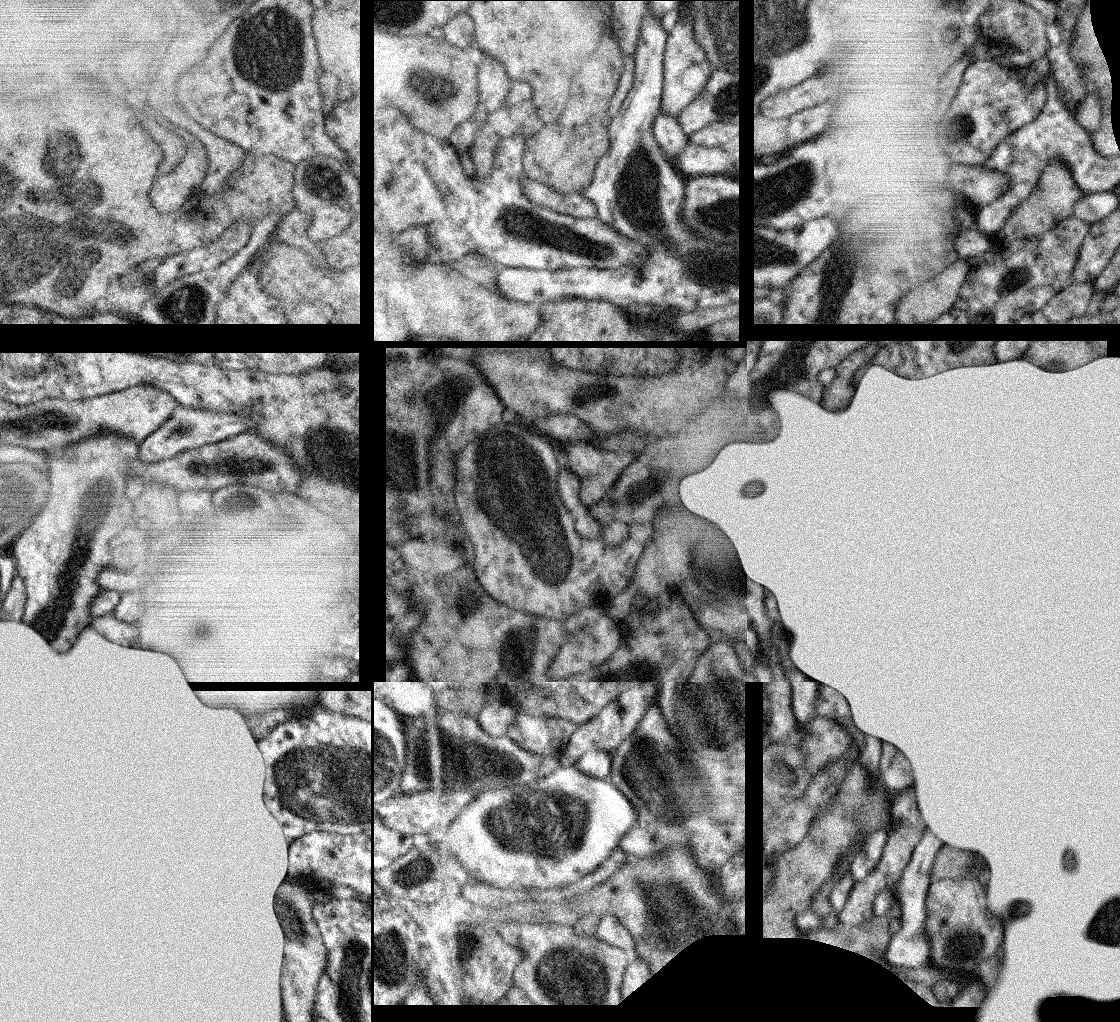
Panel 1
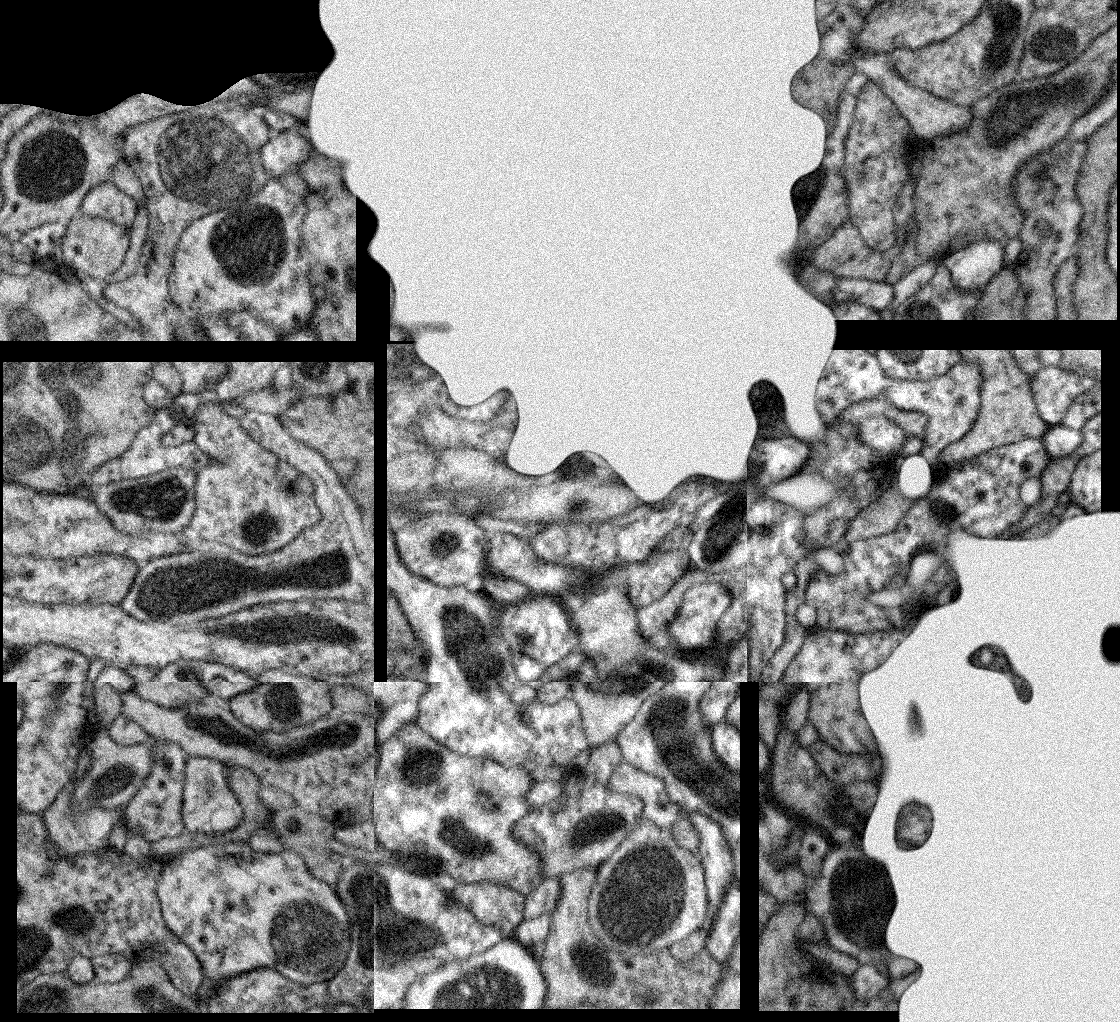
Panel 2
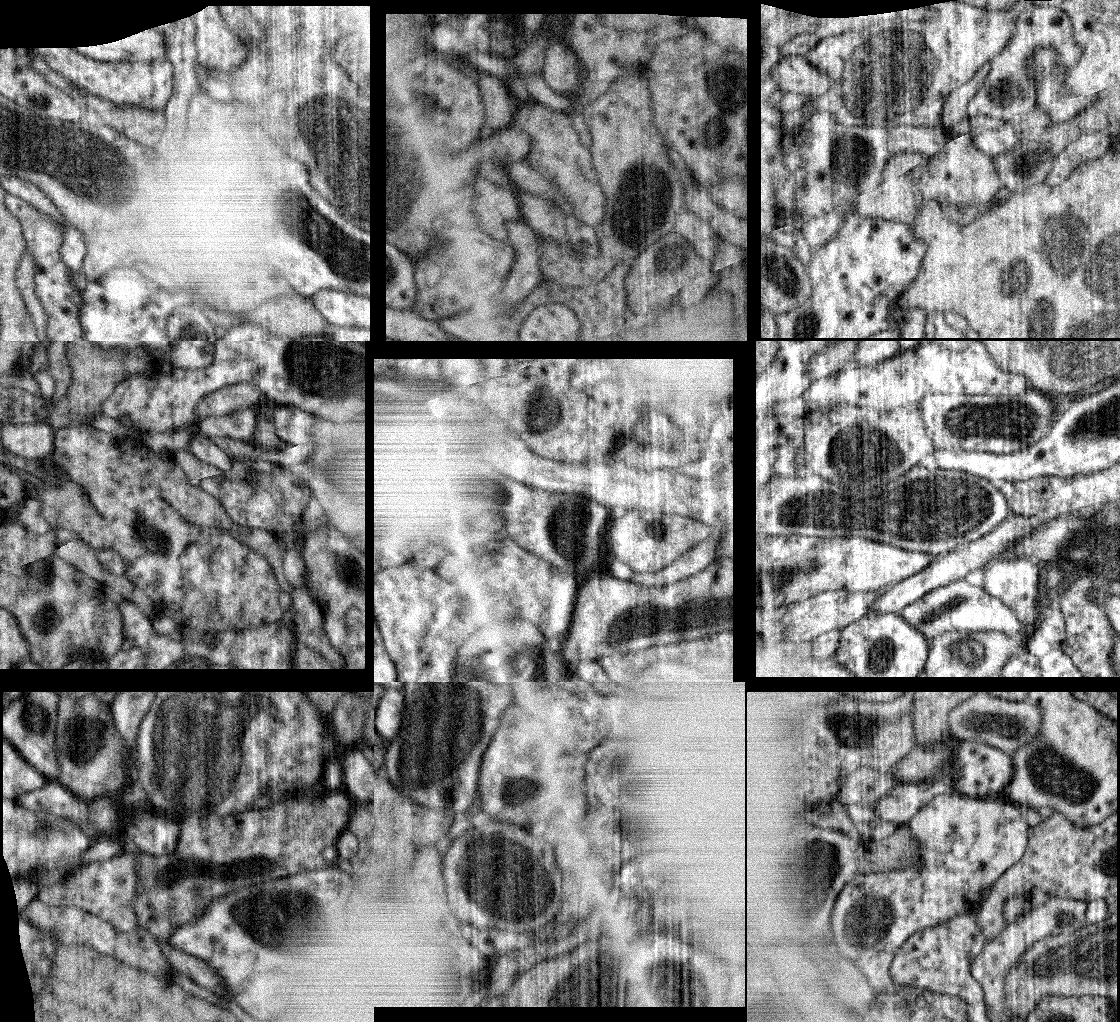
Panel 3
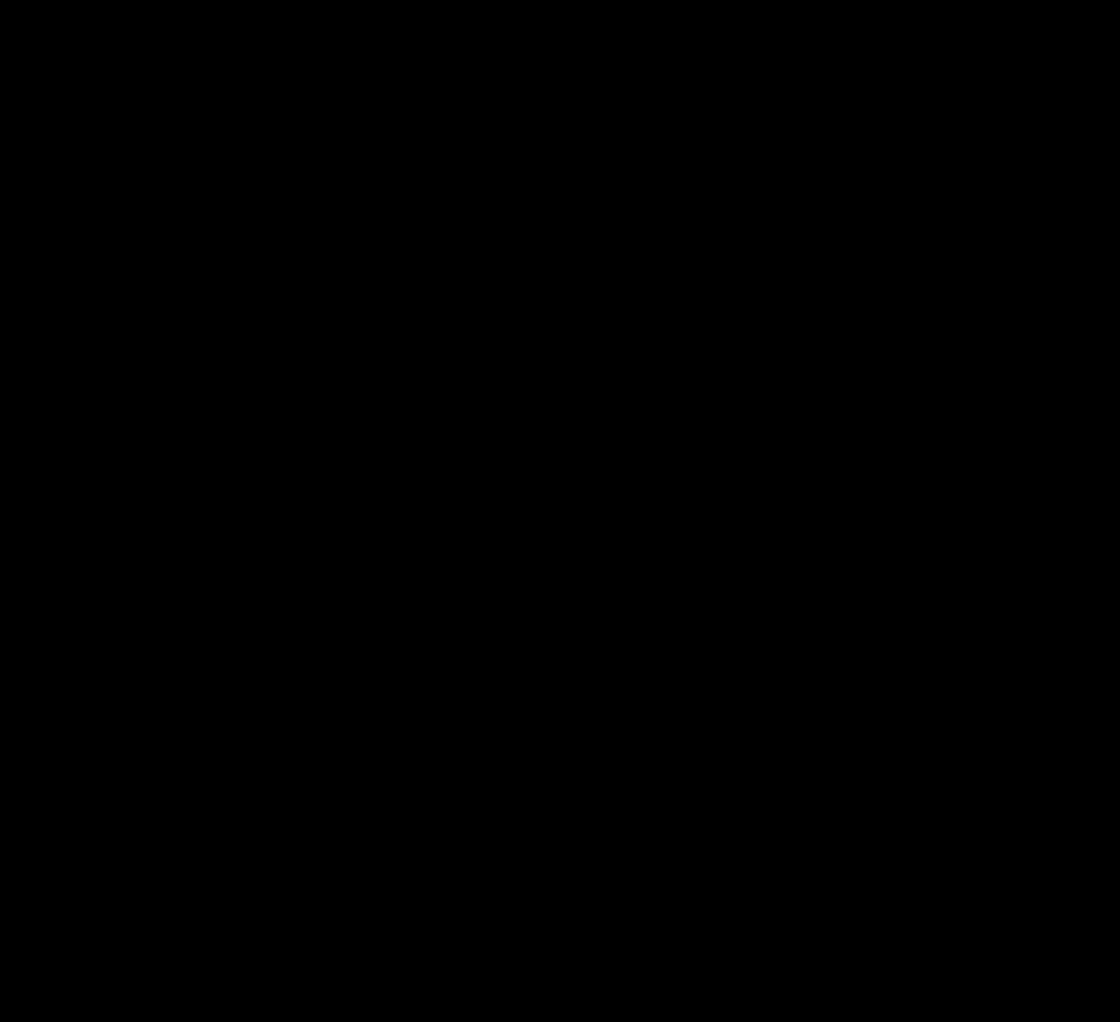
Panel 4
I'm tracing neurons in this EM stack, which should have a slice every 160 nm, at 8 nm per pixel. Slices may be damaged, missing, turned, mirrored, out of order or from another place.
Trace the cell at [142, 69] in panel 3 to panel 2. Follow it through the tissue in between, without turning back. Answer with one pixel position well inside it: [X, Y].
[982, 58]

